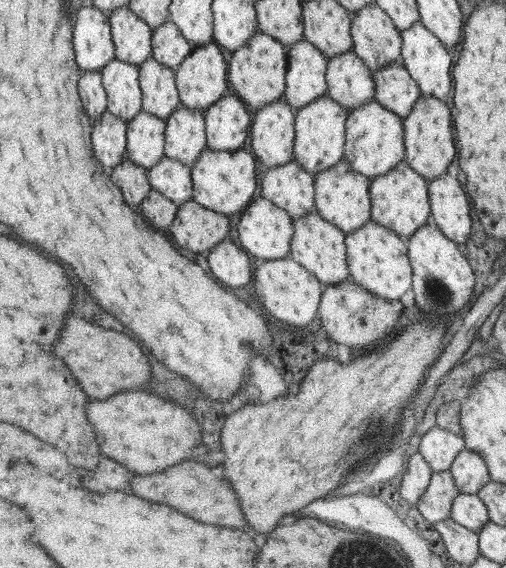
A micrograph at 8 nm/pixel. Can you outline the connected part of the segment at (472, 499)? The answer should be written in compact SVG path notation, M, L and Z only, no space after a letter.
M460 493L454 500L451 508L451 520L456 521L476 534L490 522L486 505L477 494Z

